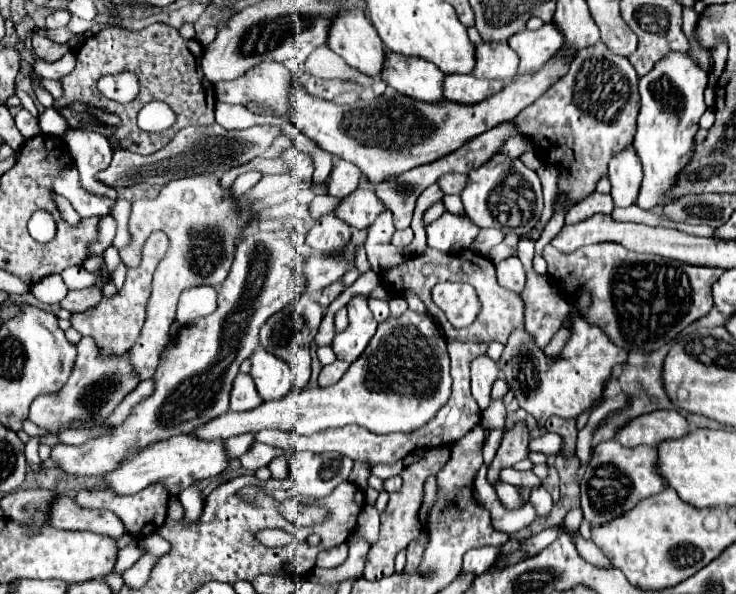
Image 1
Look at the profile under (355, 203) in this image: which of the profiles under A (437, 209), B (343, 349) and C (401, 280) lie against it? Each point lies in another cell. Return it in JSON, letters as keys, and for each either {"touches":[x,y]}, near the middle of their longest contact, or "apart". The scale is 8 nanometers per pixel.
{"A":"apart","B":"apart","C":"apart"}

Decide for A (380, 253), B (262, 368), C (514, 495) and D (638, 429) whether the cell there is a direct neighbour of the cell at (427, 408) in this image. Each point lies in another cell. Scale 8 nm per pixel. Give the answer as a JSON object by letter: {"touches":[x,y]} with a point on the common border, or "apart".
{"A":"apart","B":{"touches":[278,398]},"C":"apart","D":"apart"}

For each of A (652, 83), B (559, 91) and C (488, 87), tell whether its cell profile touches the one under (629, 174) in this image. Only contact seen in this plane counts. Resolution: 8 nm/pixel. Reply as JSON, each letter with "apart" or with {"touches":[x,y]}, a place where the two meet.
{"A":{"touches":[641,170]},"B":{"touches":[614,156]},"C":"apart"}

